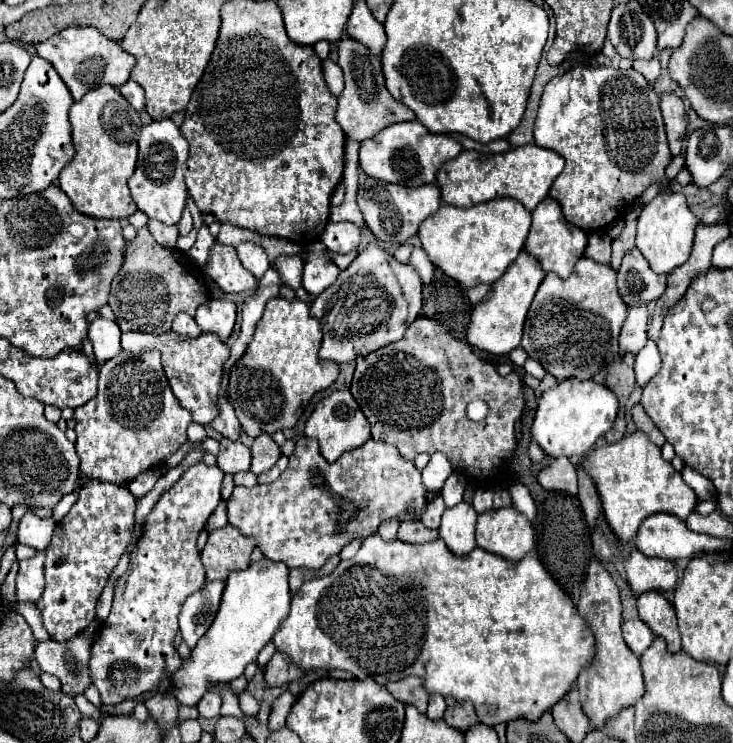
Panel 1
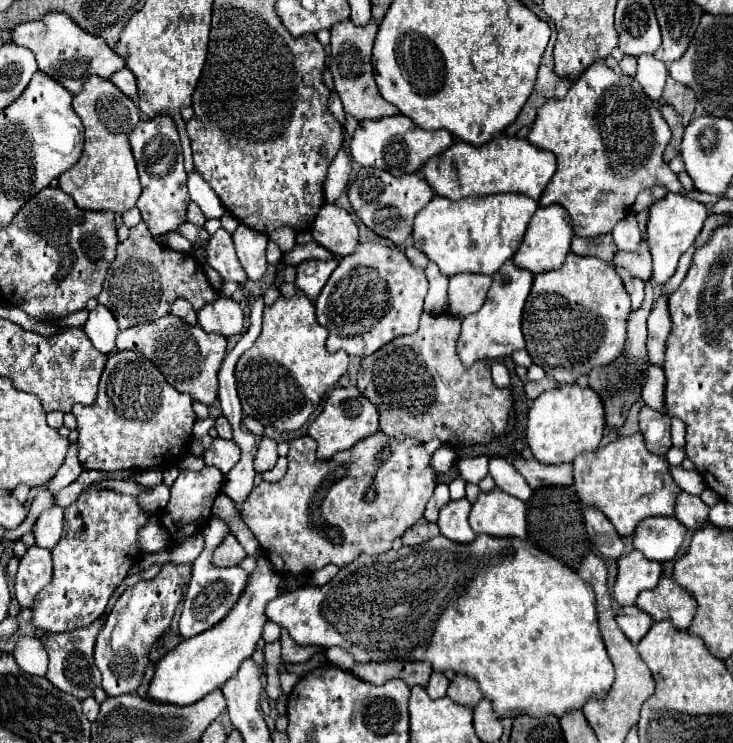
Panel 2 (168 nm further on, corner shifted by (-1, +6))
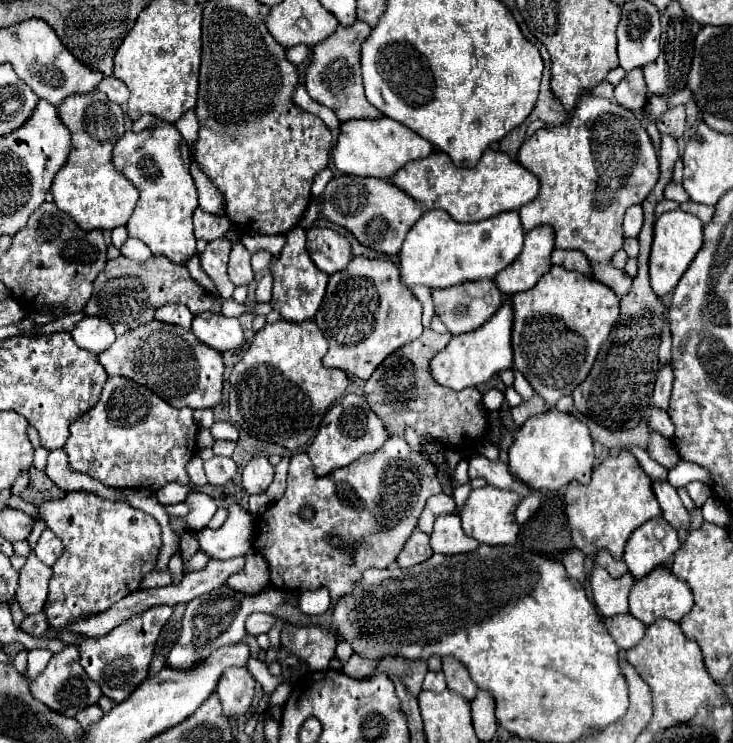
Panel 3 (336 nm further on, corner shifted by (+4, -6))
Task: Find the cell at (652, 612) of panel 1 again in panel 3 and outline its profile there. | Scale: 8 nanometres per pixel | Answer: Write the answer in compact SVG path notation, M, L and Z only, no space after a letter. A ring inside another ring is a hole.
M659 566L653 572L649 572L645 578L635 582L635 588L631 588L629 596L629 612L639 618L645 626L653 624L657 618L669 618L673 622L679 622L689 610L693 608L693 594L687 588L685 580L679 580L671 570Z

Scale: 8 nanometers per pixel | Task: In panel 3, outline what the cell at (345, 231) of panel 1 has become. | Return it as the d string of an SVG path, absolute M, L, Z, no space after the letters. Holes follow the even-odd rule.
M329 228L307 230L307 252L313 264L325 274L333 274L347 268L351 260L349 240Z

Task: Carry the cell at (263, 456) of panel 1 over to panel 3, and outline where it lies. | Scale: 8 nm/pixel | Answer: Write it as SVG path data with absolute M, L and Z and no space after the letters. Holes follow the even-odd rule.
M255 456L245 466L241 474L241 484L247 494L263 494L267 486L273 482L273 466L269 464L267 456Z

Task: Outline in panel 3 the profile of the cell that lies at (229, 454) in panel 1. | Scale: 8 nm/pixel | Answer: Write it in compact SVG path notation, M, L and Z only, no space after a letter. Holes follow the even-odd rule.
M213 456L211 460L205 462L205 474L207 474L209 484L225 486L237 474L237 464L233 462L233 458Z

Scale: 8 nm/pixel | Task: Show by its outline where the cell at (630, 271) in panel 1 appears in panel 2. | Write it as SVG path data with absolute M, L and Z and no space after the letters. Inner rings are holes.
M628 214L624 220L620 220L620 224L616 224L616 228L612 230L612 238L614 238L618 250L636 252L640 248L640 240L642 240L636 216Z

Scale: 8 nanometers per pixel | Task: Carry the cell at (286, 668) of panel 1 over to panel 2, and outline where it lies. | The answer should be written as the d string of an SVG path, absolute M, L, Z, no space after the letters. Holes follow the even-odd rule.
M282 630L282 638L280 638L280 644L282 644L282 660L286 664L302 664L306 660L310 660L318 648L304 648L300 644L296 644L286 630Z

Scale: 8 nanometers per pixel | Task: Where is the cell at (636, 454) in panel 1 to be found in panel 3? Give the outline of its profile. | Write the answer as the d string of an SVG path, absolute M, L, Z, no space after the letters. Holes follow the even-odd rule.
M629 452L611 454L605 458L593 470L591 484L583 486L579 482L571 482L565 492L565 512L571 540L577 550L583 550L589 558L595 558L599 550L607 550L615 560L623 556L625 542L635 528L661 516L659 502L651 490L651 478Z

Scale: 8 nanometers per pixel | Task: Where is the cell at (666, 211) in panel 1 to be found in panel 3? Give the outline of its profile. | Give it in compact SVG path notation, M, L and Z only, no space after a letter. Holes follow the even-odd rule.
M673 210L665 212L657 218L655 222L655 238L651 246L651 258L649 258L649 268L651 268L651 286L657 296L665 298L665 294L671 294L693 262L695 254L699 252L703 244L703 224L697 216L683 212L683 210Z

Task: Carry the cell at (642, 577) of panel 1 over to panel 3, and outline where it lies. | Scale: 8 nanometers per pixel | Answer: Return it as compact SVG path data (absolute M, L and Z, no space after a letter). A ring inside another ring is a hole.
M597 564L593 566L593 572L589 576L591 590L593 590L593 600L601 612L601 616L615 616L615 614L625 614L629 610L627 596L633 586L631 574L625 574L619 580L613 580L607 570L599 568Z

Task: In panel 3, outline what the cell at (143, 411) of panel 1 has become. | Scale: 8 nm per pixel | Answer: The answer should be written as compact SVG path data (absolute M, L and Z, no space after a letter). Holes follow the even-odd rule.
M121 376L109 378L103 396L97 402L95 408L79 416L71 424L71 436L65 444L65 452L69 456L69 464L75 472L87 474L95 480L101 480L103 484L111 488L149 488L159 490L169 482L177 484L189 484L187 476L187 462L195 454L195 438L197 438L197 424L193 420L191 408L173 408L167 402L163 402L157 394L153 394L149 388L133 382L123 380Z

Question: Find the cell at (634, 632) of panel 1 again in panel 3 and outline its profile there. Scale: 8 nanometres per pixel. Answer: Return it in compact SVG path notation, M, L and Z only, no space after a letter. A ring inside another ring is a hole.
M619 614L605 618L605 626L621 650L629 650L645 636L645 626L631 614Z

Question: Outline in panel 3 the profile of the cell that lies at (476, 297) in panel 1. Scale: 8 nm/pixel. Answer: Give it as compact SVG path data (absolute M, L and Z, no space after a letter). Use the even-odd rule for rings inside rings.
M473 280L467 284L457 284L445 290L433 290L431 292L435 302L435 312L439 320L447 326L451 334L465 334L479 326L483 326L503 304L503 296L493 280Z

